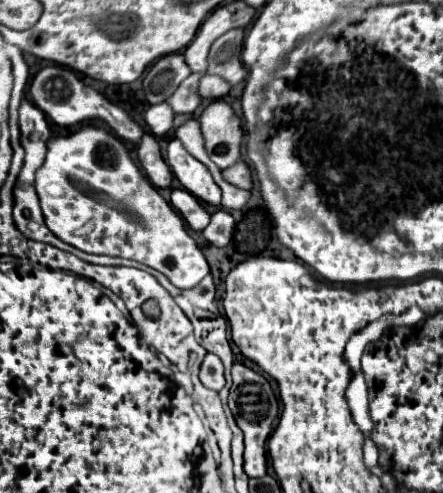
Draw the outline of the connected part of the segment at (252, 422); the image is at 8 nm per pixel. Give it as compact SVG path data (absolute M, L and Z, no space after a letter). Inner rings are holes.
M234 363L232 367L232 389L230 389L230 397L228 397L228 407L234 413L234 419L238 423L238 427L244 431L244 443L246 443L246 451L244 451L244 471L248 477L264 477L266 475L266 441L272 433L272 425L278 417L278 399L272 391L270 381L256 373L254 369L246 367L244 363Z

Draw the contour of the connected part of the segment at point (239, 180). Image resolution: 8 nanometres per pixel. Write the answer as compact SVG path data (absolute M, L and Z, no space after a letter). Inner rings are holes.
M238 161L236 165L224 169L224 177L234 183L236 187L242 187L242 189L252 189L252 171L248 167L248 163L244 161Z

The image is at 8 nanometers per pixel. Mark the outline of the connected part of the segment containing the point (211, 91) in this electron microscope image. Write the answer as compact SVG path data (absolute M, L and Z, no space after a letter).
M206 75L200 81L200 93L204 95L204 99L220 99L220 97L228 95L230 89L232 89L232 85L222 81L222 77L218 77L218 75Z

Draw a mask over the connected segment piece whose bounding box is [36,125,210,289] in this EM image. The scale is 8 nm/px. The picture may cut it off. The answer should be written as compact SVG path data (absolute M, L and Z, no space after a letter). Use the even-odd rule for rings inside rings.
M86 125L76 133L48 139L46 147L46 159L36 171L36 191L46 225L56 237L88 253L126 257L144 263L164 273L170 283L180 289L190 289L206 275L210 275L210 265L194 237L188 233L184 219L174 209L170 209L170 203L166 203L158 189L152 187L148 177L142 173L142 169L132 161L126 143L118 139L108 127ZM110 217L114 219L114 225L106 227Z

